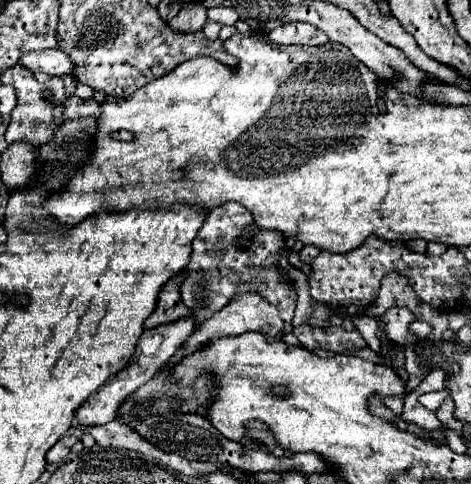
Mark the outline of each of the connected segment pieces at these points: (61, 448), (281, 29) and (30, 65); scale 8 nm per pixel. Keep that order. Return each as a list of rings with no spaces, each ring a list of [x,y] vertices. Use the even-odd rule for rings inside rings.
[[[64,436],[64,438],[46,454],[46,462],[48,462],[48,464],[60,464],[60,462],[68,456],[72,444],[76,444],[76,442],[78,442],[76,436]]]
[[[312,24],[278,26],[268,34],[268,40],[276,44],[306,44],[306,46],[318,46],[328,42],[328,38],[322,32],[318,32],[318,28],[314,28]]]
[[[52,48],[46,52],[26,52],[26,56],[22,56],[22,60],[18,60],[18,62],[34,74],[44,72],[44,74],[56,76],[56,74],[72,72],[70,58],[64,52],[60,52],[58,48]]]

